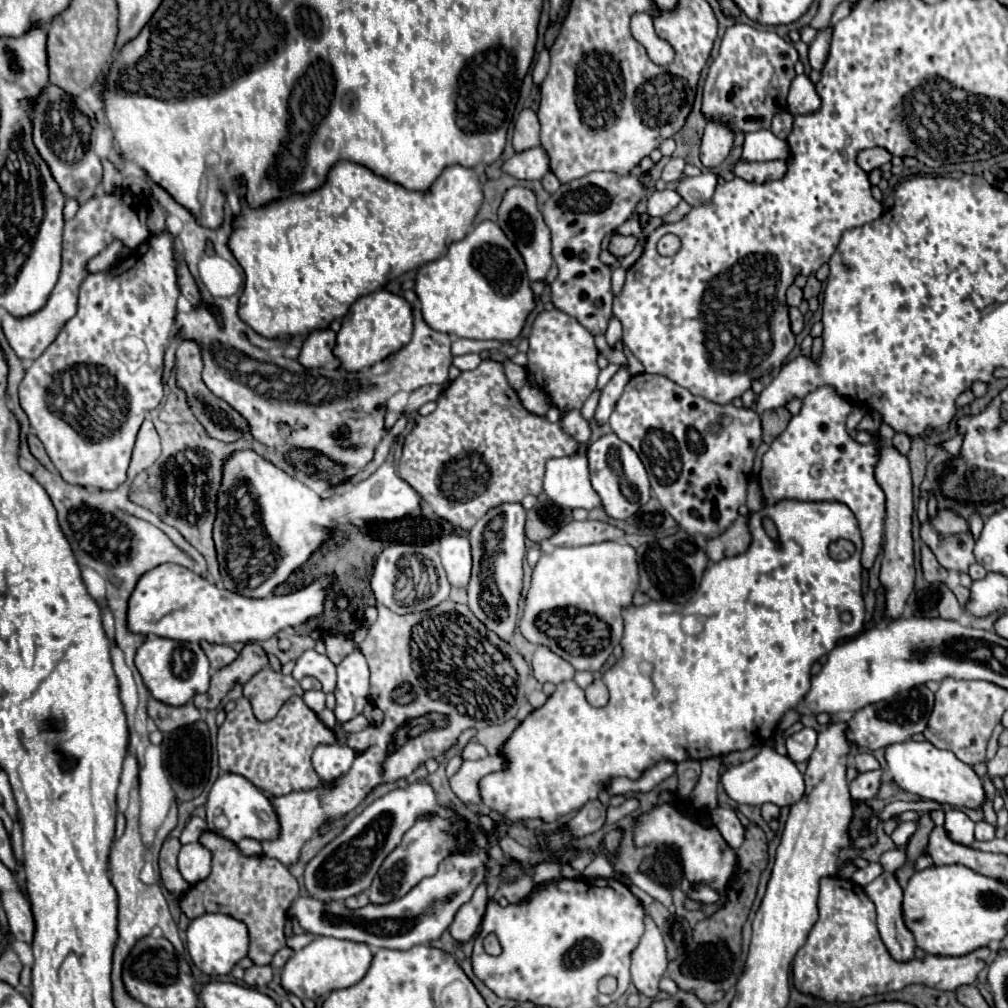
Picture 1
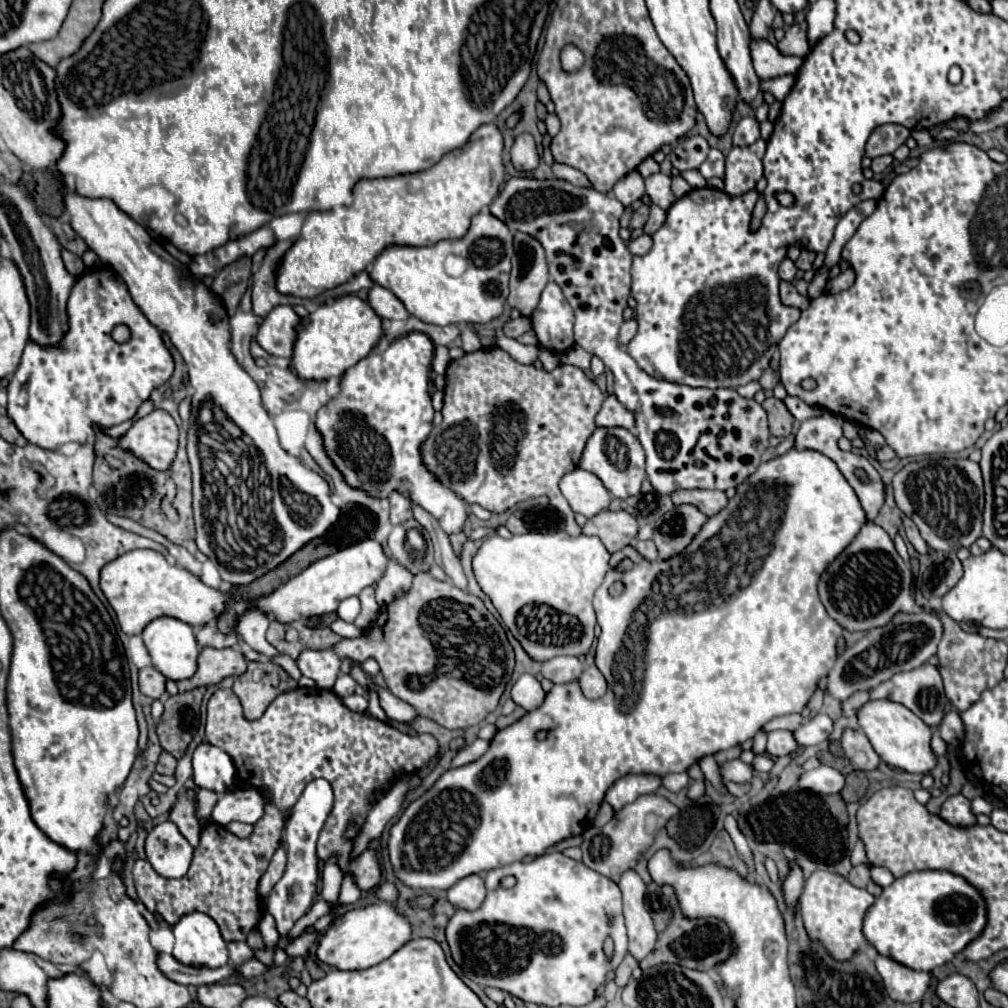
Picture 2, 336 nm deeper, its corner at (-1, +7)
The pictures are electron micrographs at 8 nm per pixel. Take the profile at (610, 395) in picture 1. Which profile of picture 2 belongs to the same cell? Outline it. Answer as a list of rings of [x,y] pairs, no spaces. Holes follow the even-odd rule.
[[[632,318],[632,320],[626,320],[626,322],[622,324],[622,328],[620,328],[620,336],[618,336],[618,340],[620,340],[622,346],[626,346],[626,344],[634,338],[636,328],[638,328],[638,324],[636,324],[634,318]]]

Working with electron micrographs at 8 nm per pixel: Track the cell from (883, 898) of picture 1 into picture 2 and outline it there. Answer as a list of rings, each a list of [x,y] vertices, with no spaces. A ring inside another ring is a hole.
[[[876,954],[876,968],[878,968],[878,972],[884,980],[886,992],[892,1000],[916,1002],[916,1000],[924,998],[928,984],[930,984],[928,972],[916,972],[882,954]]]

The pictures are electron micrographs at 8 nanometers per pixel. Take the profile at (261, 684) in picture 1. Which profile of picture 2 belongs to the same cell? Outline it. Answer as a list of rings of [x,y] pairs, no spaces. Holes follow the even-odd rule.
[[[248,662],[248,670],[232,686],[248,720],[258,720],[278,694],[294,688],[298,688],[298,682],[276,662]]]

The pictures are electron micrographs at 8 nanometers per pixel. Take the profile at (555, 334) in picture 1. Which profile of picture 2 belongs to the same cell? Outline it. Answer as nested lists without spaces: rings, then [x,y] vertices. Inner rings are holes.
[[[556,282],[546,284],[530,320],[540,348],[562,356],[574,346],[574,312]]]

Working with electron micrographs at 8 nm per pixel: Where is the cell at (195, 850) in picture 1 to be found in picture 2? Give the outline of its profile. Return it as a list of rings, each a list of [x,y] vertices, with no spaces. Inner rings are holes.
[[[170,820],[154,826],[146,838],[146,856],[152,868],[164,878],[186,876],[192,862],[194,848],[188,840],[170,824]]]

